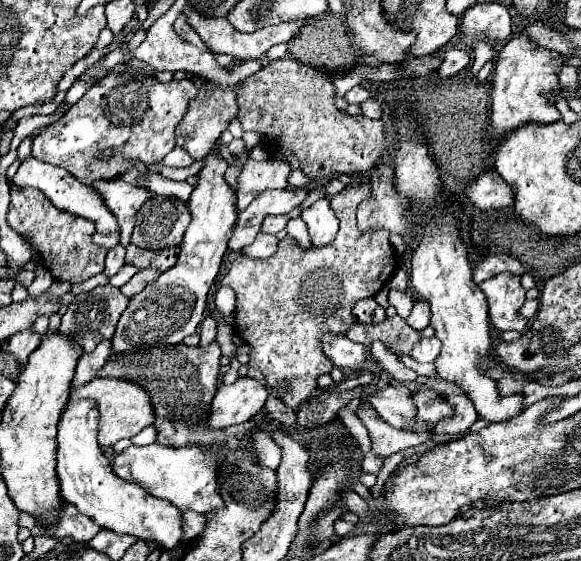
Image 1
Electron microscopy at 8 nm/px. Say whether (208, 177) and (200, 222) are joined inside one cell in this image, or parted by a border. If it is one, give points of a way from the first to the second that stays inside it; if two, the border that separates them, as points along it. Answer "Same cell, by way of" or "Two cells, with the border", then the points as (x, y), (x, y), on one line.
Same cell, by way of (204, 186)

